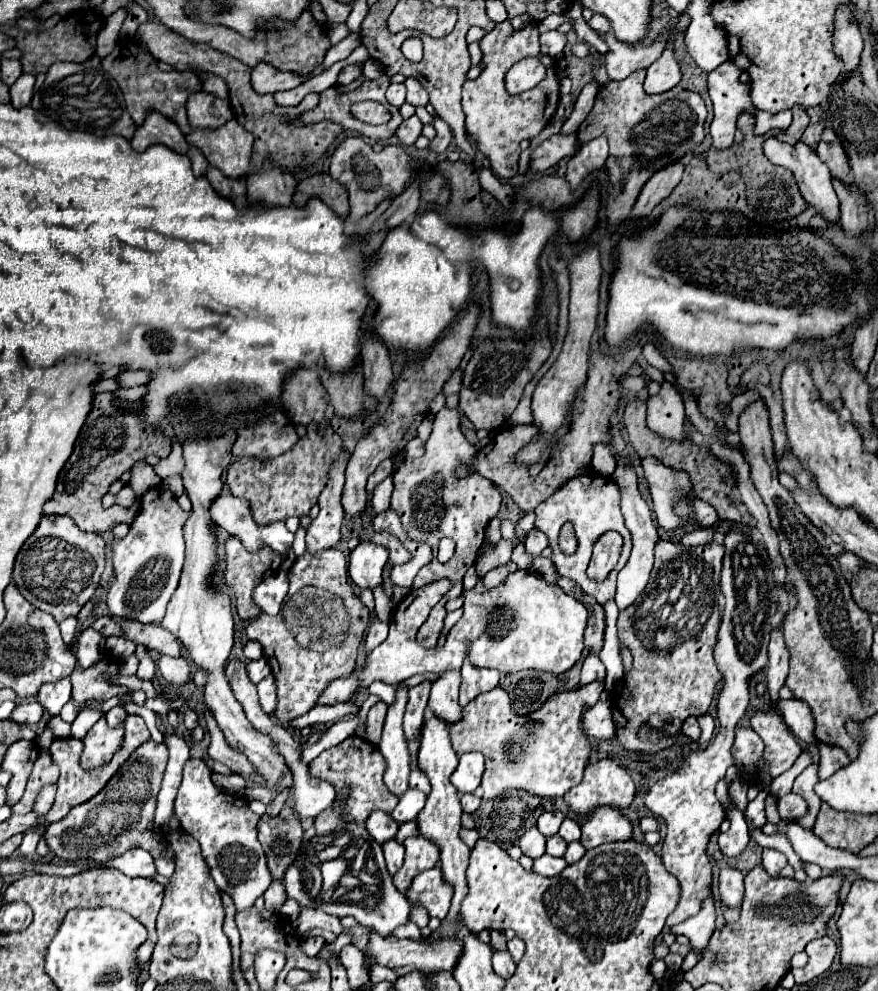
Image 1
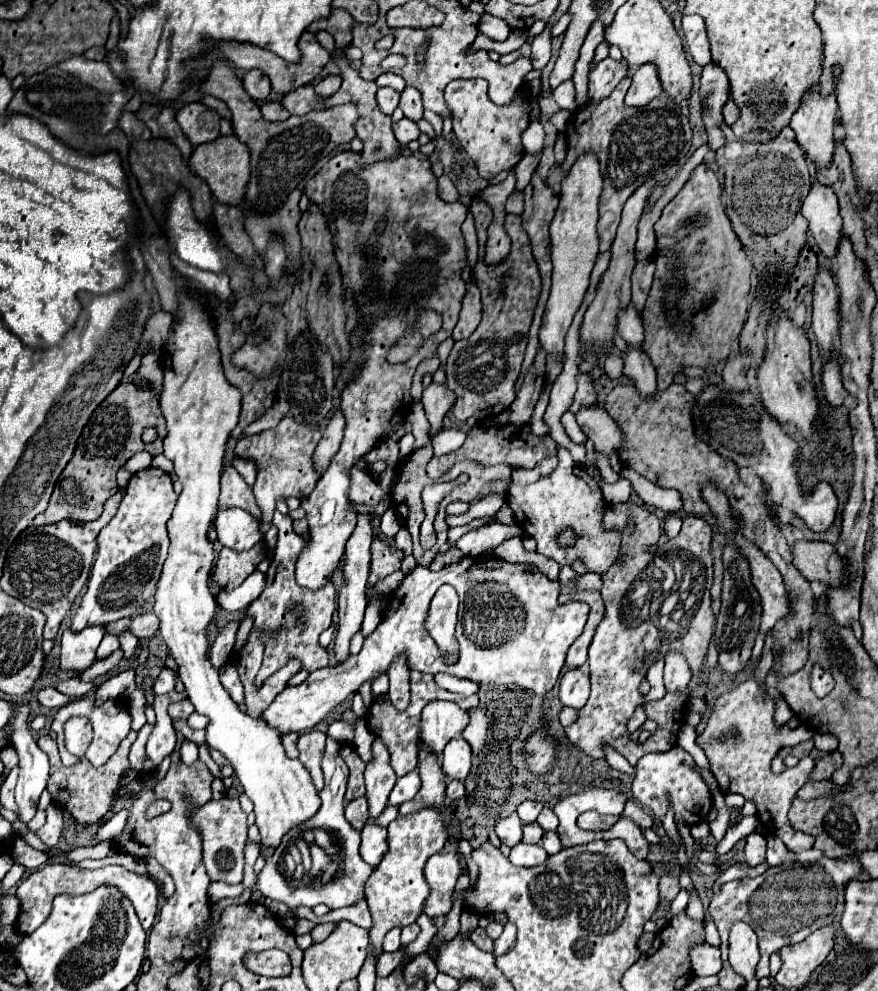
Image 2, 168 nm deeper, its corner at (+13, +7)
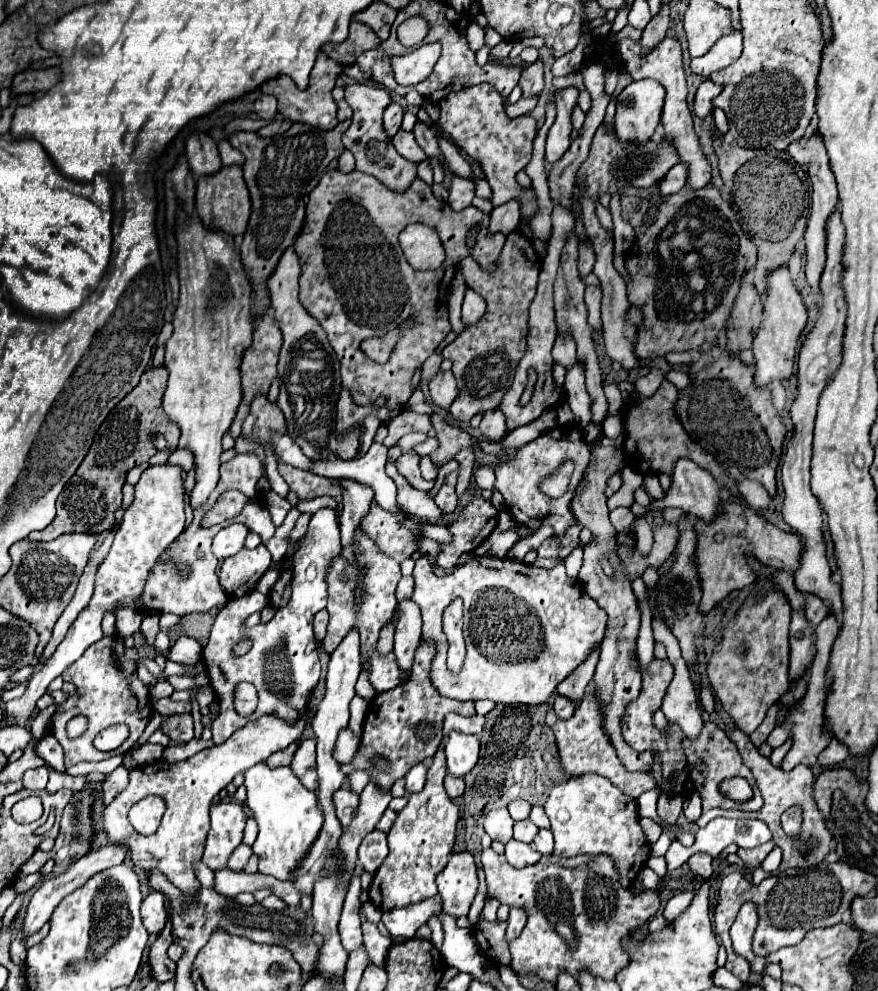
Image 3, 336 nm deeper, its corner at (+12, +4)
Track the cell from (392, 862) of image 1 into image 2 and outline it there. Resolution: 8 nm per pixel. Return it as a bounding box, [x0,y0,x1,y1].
[361,822,387,866]

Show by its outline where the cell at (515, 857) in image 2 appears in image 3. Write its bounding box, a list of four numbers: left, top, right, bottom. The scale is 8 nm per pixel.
[506,839,540,867]

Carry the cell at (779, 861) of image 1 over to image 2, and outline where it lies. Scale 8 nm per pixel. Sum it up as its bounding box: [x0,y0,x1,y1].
[745,834,767,866]

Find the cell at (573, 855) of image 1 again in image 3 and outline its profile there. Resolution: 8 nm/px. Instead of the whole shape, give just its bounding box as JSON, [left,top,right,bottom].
[534,829,554,855]

